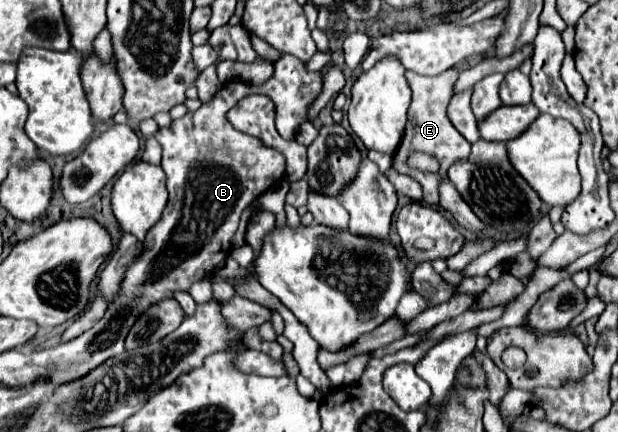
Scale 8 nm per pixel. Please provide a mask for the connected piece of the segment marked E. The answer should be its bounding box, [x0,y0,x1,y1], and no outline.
[394,67,470,203]

